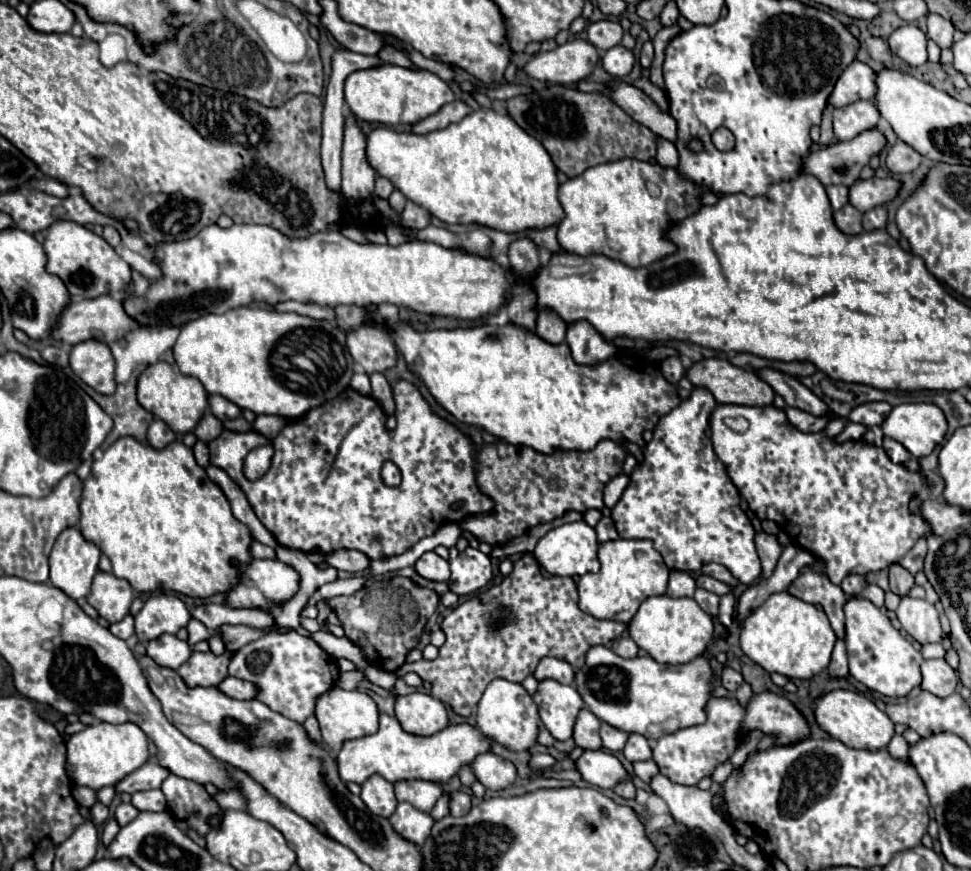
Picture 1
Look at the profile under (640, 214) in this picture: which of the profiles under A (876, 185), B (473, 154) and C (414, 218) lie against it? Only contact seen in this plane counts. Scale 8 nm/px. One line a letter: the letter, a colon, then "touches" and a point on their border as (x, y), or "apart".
A: apart
B: touches (560, 204)
C: apart

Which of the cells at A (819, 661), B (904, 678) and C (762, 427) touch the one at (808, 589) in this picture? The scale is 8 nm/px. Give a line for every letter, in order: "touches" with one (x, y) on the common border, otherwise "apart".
A: touches (815, 606)
B: touches (844, 617)
C: touches (829, 577)

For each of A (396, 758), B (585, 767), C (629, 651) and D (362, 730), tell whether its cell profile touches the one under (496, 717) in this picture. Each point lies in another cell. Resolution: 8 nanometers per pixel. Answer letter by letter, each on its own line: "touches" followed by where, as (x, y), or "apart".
A: touches (484, 732)
B: apart
C: apart
D: apart

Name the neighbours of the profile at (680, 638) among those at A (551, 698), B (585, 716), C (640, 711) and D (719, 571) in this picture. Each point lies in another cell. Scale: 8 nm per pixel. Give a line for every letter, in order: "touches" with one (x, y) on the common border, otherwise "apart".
A: apart
B: apart
C: touches (671, 663)
D: apart

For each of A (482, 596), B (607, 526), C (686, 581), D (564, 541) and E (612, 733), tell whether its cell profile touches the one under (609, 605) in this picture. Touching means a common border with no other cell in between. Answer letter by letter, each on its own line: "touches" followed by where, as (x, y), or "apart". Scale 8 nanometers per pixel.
A: touches (593, 615)
B: touches (609, 540)
C: touches (667, 581)
D: touches (598, 561)
E: apart

